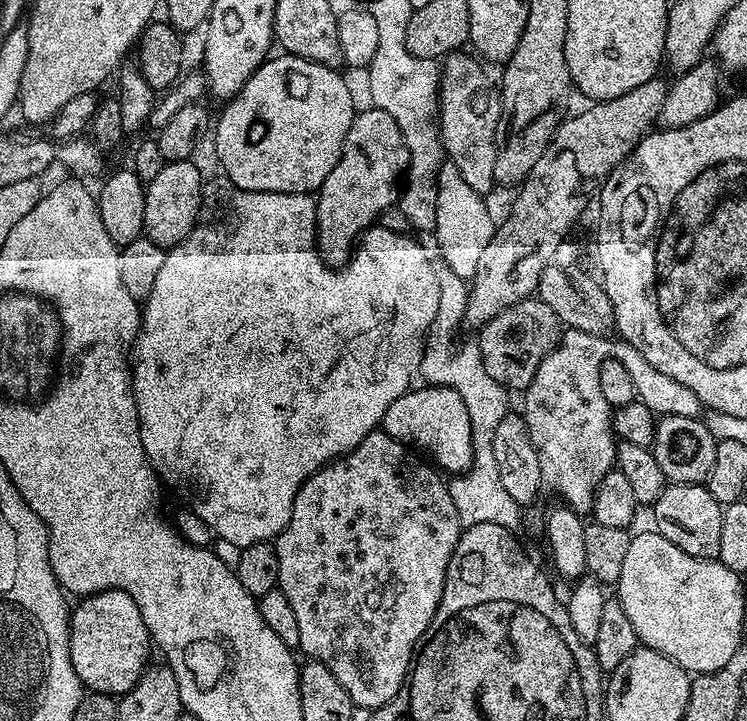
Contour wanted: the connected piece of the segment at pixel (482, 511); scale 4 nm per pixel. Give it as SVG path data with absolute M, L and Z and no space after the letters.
M435 238L423 241L424 249L431 254L432 265L438 278L438 311L434 313L434 322L430 322L430 330L424 339L424 353L420 363L420 372L432 372L433 381L443 382L447 387L456 389L462 394L462 402L466 402L466 414L470 414L470 434L472 435L472 466L467 472L459 473L456 481L448 484L450 494L454 498L454 506L460 515L461 525L478 522L494 522L503 528L519 529L521 505L510 498L509 492L502 487L498 478L498 466L494 466L494 430L498 430L498 422L509 415L509 389L504 388L490 374L486 374L486 366L482 366L482 354L479 343L472 342L460 348L456 335L460 332L460 324L465 323L468 314L469 281L458 278L440 253Z

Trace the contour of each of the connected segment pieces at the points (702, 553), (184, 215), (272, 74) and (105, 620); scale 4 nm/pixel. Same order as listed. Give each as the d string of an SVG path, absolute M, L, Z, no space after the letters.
M665 483L662 494L654 505L654 511L655 531L661 532L666 539L674 542L678 550L686 550L686 554L703 560L714 560L719 557L724 509L704 484Z
M169 160L153 180L147 181L144 197L146 198L146 218L144 236L165 250L178 246L194 230L200 213L200 190L202 175L195 168L192 160Z
M287 54L279 55L273 55L265 60L261 64L260 69L244 83L242 90L238 90L238 94L221 107L224 109L220 112L220 121L217 124L215 121L214 124L214 132L216 128L216 156L220 159L221 166L224 167L221 168L223 175L232 180L234 186L238 186L242 190L250 190L251 192L281 192L282 194L290 194L291 192L312 194L322 186L322 182L326 182L326 174L330 174L330 170L334 170L334 166L340 161L344 139L350 130L353 118L356 117L358 108L357 105L352 105L352 92L348 89L347 82L339 76L338 73L340 72L335 67L328 67L316 61L307 60L304 57Z
M122 590L96 592L77 604L80 605L71 609L68 621L70 662L88 692L119 698L136 685L149 663L150 637L146 622L142 622L134 598Z

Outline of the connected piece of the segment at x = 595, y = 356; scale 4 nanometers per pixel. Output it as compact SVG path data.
M569 328L561 335L556 347L550 350L550 354L542 358L530 386L522 392L522 415L528 427L530 442L538 454L541 481L547 487L549 484L564 499L561 501L567 507L581 514L591 513L598 486L606 478L606 474L616 468L618 441L612 431L614 410L598 387L598 366L602 366L609 354L610 339Z

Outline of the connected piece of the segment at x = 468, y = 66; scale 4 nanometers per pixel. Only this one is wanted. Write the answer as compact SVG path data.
M464 50L451 52L442 60L438 93L440 137L444 143L444 155L450 163L458 166L458 174L462 174L472 189L488 194L491 188L497 187L494 158L500 121L500 89L480 69L481 61L475 55L467 56L466 53Z

